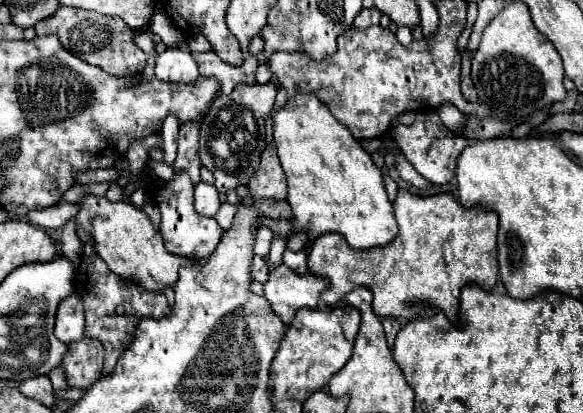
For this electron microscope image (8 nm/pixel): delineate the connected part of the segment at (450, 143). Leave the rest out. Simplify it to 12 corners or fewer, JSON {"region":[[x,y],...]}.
{"region":[[439,115],[391,131],[431,183],[449,183],[467,141]]}

